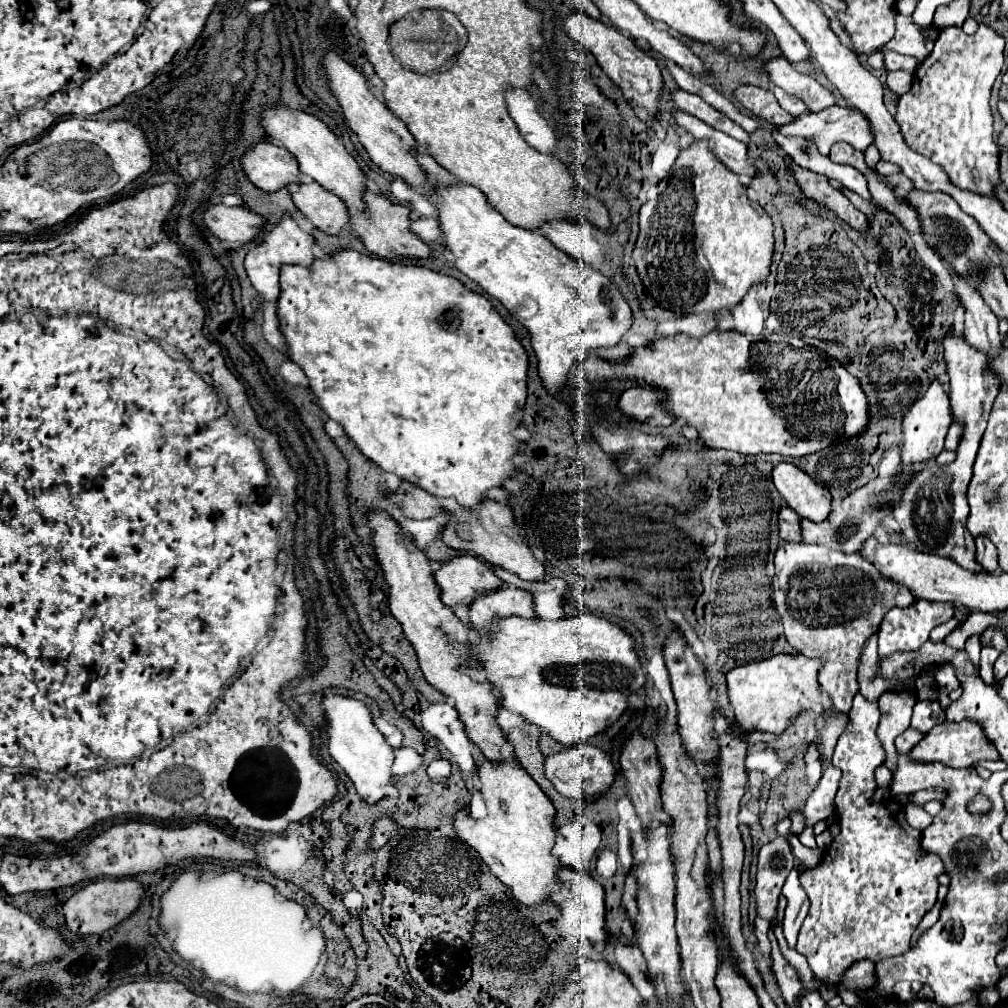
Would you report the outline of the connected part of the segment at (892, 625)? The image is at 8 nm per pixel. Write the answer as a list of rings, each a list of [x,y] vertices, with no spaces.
[[[918,599],[916,605],[908,607],[908,609],[892,609],[884,617],[880,631],[878,631],[878,655],[886,657],[888,653],[894,653],[894,651],[918,649],[930,637],[930,631],[936,625],[942,625],[952,617],[954,617],[952,603],[934,603],[934,601],[924,601],[924,599]]]

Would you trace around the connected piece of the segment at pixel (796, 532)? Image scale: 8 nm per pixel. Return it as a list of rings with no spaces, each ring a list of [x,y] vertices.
[[[782,507],[780,509],[780,515],[778,515],[778,521],[780,521],[780,537],[784,541],[796,541],[800,543],[800,517],[790,509],[790,507]]]

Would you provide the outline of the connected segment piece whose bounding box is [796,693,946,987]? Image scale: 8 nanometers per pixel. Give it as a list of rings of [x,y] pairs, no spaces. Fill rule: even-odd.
[[[856,693],[854,705],[848,713],[846,731],[840,735],[832,757],[832,763],[842,769],[842,779],[836,793],[836,817],[840,833],[824,851],[822,861],[800,877],[802,887],[810,897],[810,911],[800,929],[796,949],[806,955],[812,973],[828,987],[838,987],[844,981],[844,973],[852,963],[870,955],[884,955],[886,943],[910,943],[918,923],[936,903],[938,877],[946,873],[942,859],[930,851],[924,851],[920,843],[922,833],[920,829],[908,825],[904,805],[894,799],[872,801],[876,791],[874,769],[878,767],[874,765],[874,757],[876,751],[884,751],[876,735],[878,717],[878,703],[868,701],[866,697]]]

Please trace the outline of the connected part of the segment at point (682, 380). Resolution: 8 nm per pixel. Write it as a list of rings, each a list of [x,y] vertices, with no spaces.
[[[712,331],[704,337],[660,337],[654,341],[654,349],[636,349],[626,365],[612,365],[594,357],[588,357],[578,367],[578,377],[586,381],[604,381],[610,377],[642,377],[648,385],[658,387],[666,395],[666,409],[676,419],[686,419],[694,425],[702,437],[702,441],[712,449],[730,449],[744,455],[758,453],[778,453],[782,457],[796,457],[796,433],[792,433],[792,425],[788,417],[766,397],[764,379],[750,361],[752,351],[752,335],[740,335],[734,331]]]

